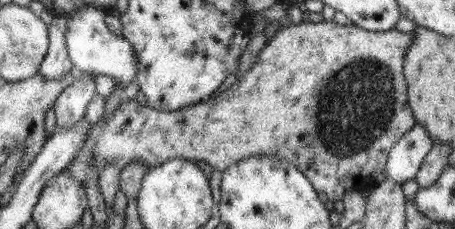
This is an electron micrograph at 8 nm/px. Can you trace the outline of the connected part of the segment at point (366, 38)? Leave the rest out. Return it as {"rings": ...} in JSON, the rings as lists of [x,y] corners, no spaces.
{"rings":[[[304,20],[301,23],[287,22],[284,27],[278,28],[275,35],[266,42],[261,49],[258,59],[251,68],[244,72],[243,78],[231,86],[229,90],[225,90],[223,94],[219,94],[217,98],[209,97],[205,101],[195,103],[194,105],[181,108],[178,111],[155,110],[150,106],[139,105],[137,100],[133,99],[128,102],[122,102],[117,110],[106,118],[91,126],[87,133],[87,140],[80,148],[79,154],[72,164],[65,168],[72,174],[72,177],[82,185],[86,183],[88,174],[95,169],[96,175],[107,165],[115,165],[121,170],[126,164],[135,161],[143,161],[148,168],[160,165],[163,161],[179,157],[186,158],[190,161],[203,160],[215,170],[224,171],[235,162],[253,156],[253,154],[263,154],[263,156],[275,156],[279,160],[287,160],[295,165],[310,181],[313,188],[319,193],[327,194],[328,200],[342,200],[345,191],[359,182],[359,178],[369,178],[369,176],[385,172],[386,160],[393,145],[403,137],[411,128],[417,124],[411,107],[408,105],[406,78],[404,77],[404,56],[405,51],[413,42],[413,33],[399,32],[393,28],[385,32],[371,32],[364,28],[359,28],[353,24],[339,25],[335,21],[313,22]]]}

